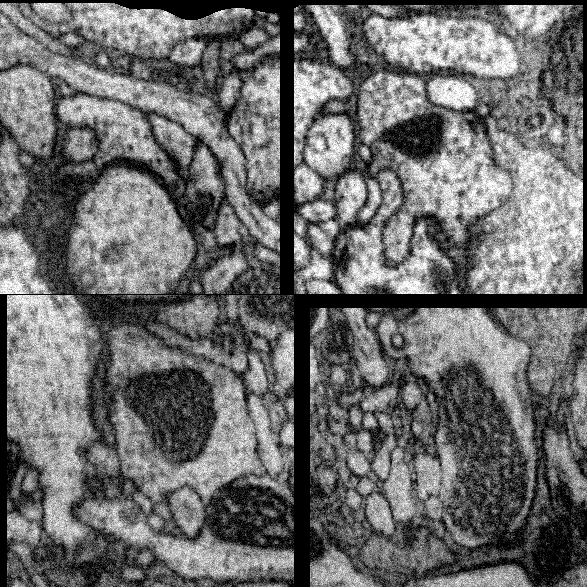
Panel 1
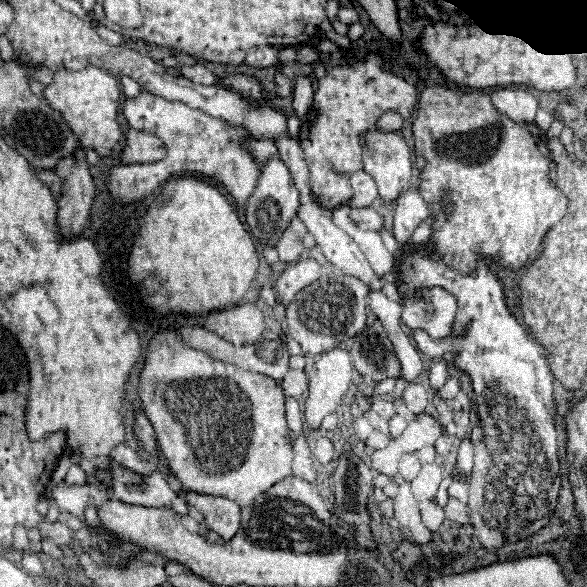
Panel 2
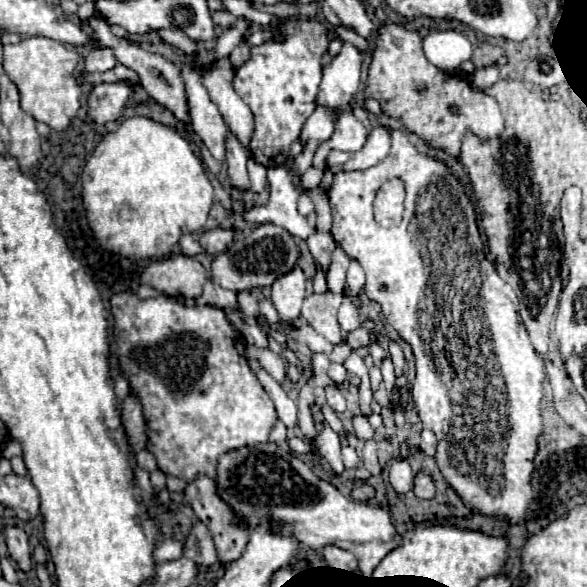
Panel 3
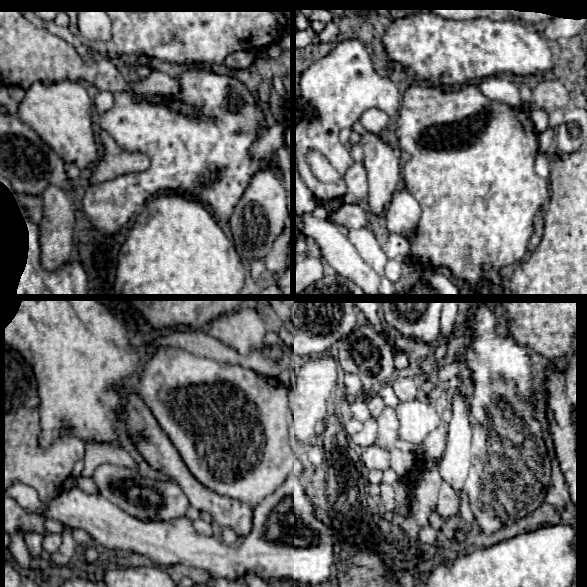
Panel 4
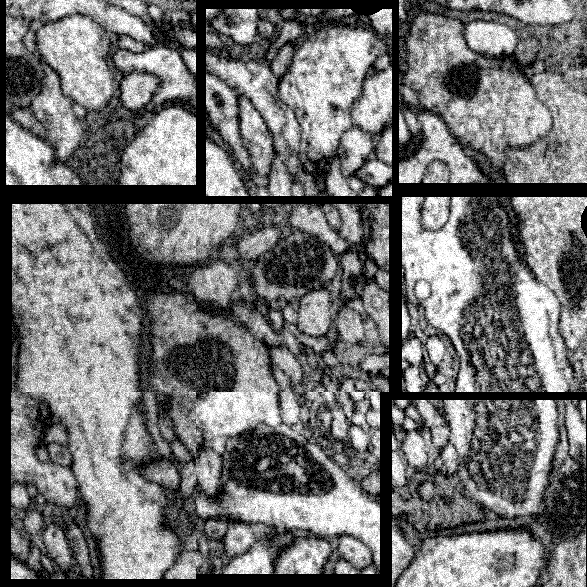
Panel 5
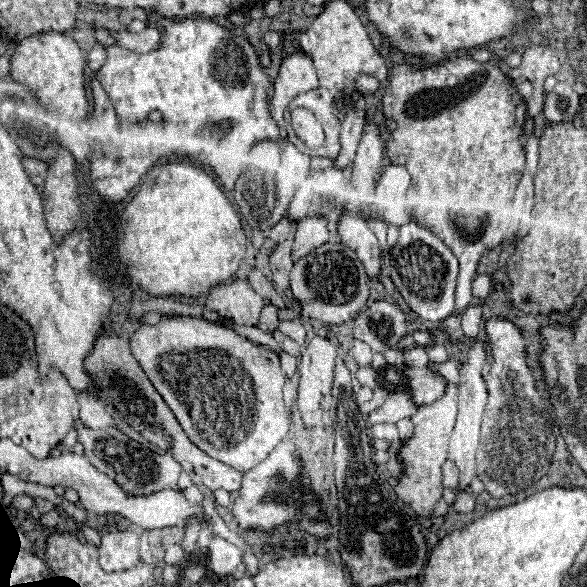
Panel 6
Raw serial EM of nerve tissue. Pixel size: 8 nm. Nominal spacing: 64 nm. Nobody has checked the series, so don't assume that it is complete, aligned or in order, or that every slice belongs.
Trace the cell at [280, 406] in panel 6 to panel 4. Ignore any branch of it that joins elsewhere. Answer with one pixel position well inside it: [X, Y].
[211, 410]

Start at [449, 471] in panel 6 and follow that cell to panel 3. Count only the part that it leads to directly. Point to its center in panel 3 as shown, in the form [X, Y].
[429, 444]

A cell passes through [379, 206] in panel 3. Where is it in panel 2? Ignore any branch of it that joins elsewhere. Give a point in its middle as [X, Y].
[491, 177]

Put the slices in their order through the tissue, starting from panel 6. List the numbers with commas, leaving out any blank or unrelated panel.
6, 4, 2, 1, 5, 3

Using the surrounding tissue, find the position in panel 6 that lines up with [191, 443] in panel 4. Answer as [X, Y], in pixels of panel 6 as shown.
[183, 409]

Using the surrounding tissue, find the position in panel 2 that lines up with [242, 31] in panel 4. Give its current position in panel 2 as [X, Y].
[269, 24]

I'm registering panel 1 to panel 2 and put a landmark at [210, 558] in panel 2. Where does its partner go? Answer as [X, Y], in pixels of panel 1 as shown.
[173, 550]

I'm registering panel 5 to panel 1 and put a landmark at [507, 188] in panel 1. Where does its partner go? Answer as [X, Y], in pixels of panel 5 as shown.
[549, 130]

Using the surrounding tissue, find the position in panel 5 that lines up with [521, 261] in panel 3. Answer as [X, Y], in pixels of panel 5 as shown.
[562, 268]

